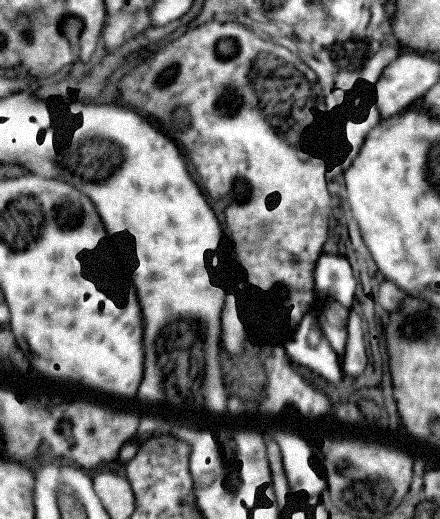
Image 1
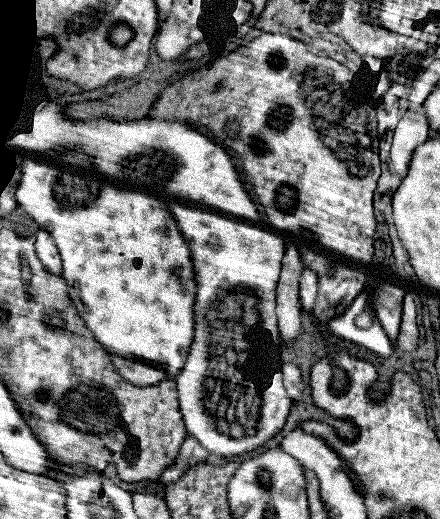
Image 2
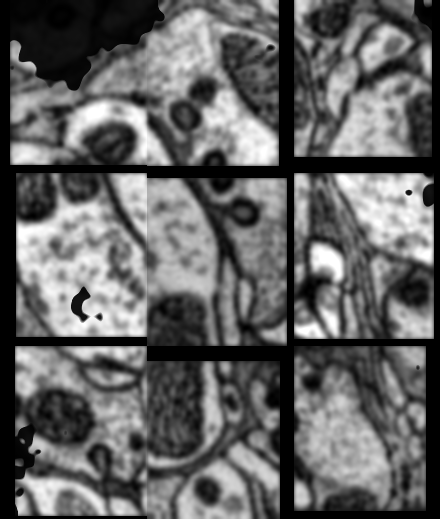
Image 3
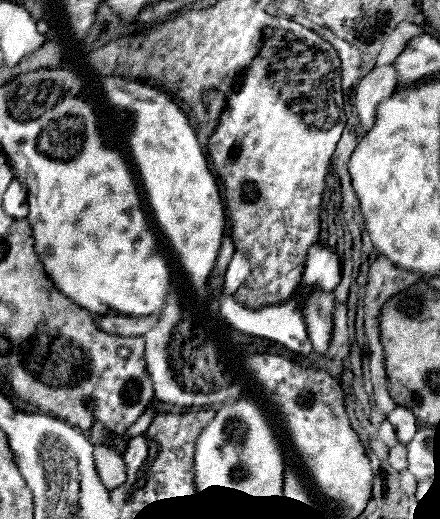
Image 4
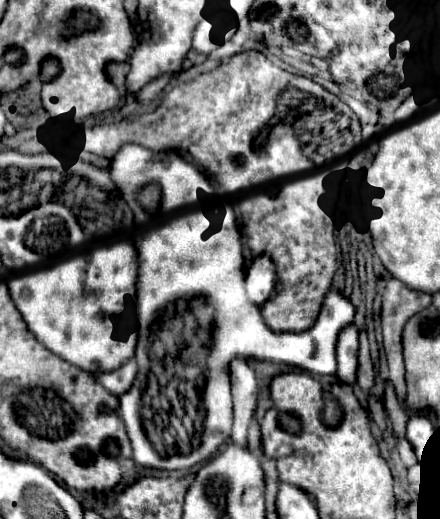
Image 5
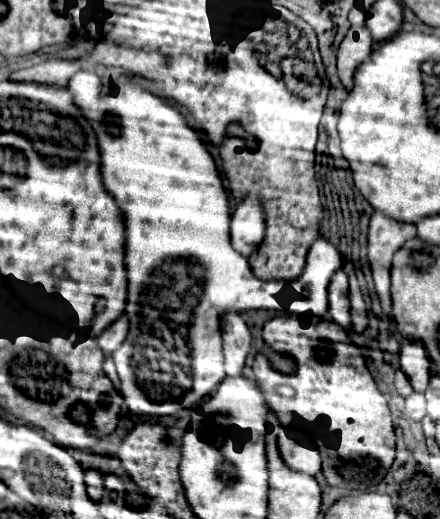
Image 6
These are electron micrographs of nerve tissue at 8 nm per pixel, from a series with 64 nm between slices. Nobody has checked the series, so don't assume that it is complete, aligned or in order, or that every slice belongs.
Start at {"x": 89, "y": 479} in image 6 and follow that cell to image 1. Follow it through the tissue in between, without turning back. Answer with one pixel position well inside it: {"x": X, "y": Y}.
{"x": 116, "y": 493}

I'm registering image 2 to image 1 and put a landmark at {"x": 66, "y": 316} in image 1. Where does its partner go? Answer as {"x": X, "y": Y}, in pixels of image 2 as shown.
{"x": 120, "y": 275}

